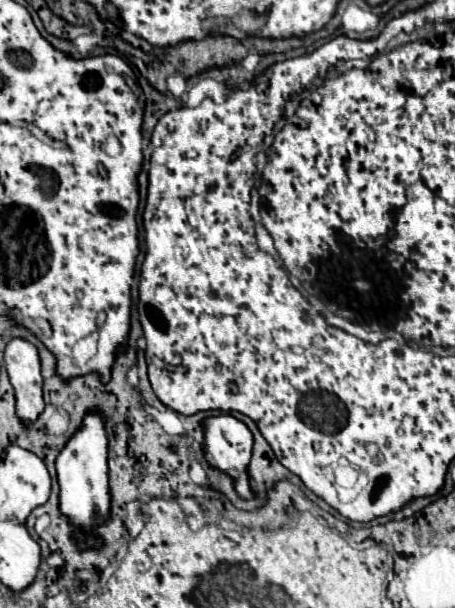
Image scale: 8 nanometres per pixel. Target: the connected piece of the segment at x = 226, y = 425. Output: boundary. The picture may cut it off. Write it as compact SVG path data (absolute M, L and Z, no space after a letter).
M215 415L215 417L207 417L201 421L203 423L203 455L205 461L209 463L209 467L219 469L221 473L229 475L233 479L235 491L241 499L253 499L255 493L249 485L249 463L251 463L251 451L253 451L253 433L249 431L249 427L239 421L233 415Z

